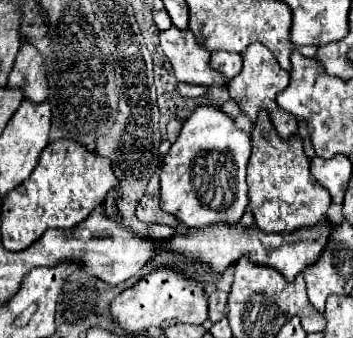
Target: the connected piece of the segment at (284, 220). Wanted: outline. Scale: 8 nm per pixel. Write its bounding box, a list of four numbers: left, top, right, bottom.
[248,111,330,233]

